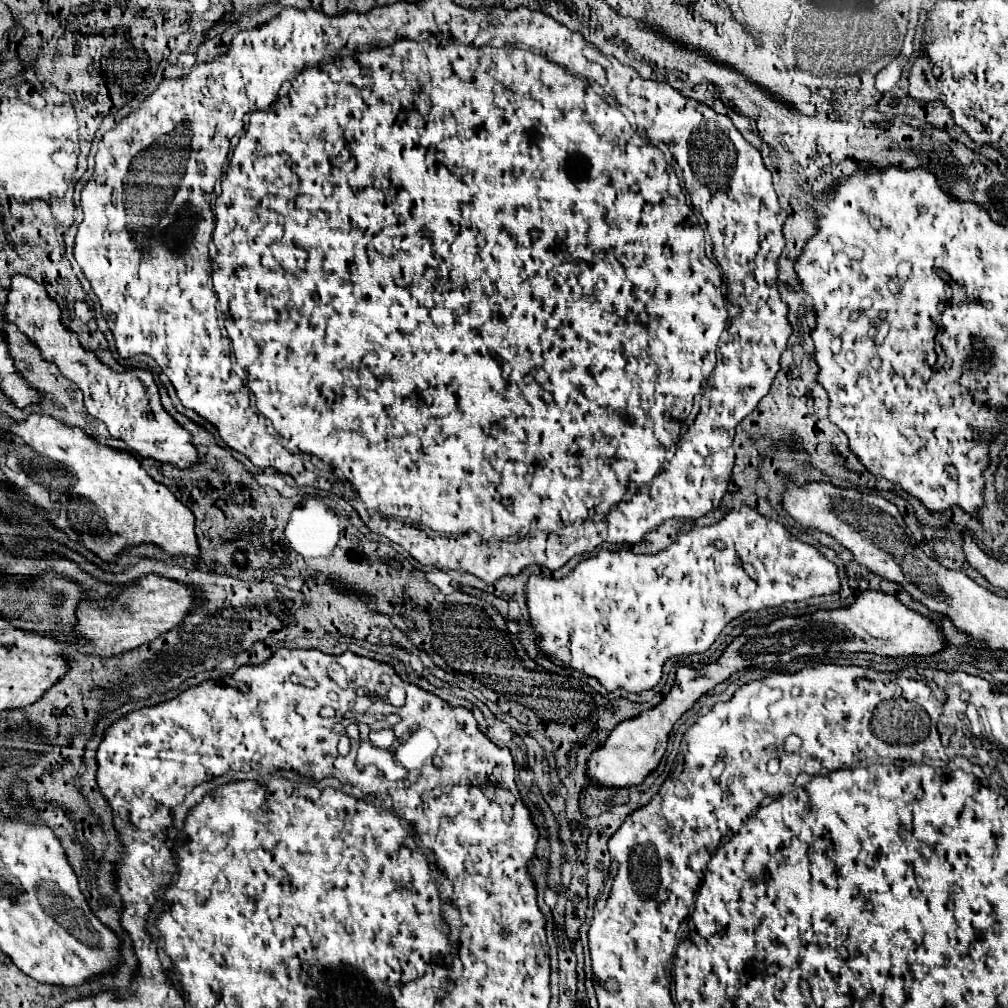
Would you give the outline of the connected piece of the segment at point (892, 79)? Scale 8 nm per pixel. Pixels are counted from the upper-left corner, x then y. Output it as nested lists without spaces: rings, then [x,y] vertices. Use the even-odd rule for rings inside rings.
[[[889,64],[887,68],[883,68],[883,70],[877,74],[875,88],[877,88],[879,92],[887,92],[887,90],[891,90],[899,80],[901,80],[901,64]]]

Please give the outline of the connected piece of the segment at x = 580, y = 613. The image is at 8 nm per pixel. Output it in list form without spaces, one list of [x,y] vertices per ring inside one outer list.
[[[741,506],[739,510],[731,510],[721,522],[705,526],[697,544],[681,544],[681,536],[683,534],[679,534],[669,548],[653,556],[633,554],[629,550],[601,550],[561,580],[531,576],[527,584],[527,604],[539,648],[559,666],[569,666],[599,678],[607,690],[625,688],[627,692],[641,692],[659,682],[667,658],[707,652],[721,630],[743,612],[839,590],[839,576],[833,562],[789,534],[783,524],[763,518],[755,508]]]

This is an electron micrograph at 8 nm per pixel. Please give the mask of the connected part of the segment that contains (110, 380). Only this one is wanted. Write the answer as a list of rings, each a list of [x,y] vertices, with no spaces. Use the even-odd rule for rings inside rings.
[[[15,274],[11,278],[11,288],[7,302],[3,306],[3,320],[15,324],[43,354],[47,362],[53,362],[61,374],[73,380],[85,396],[87,412],[105,422],[113,438],[125,440],[139,456],[153,458],[159,462],[169,462],[181,470],[187,470],[199,460],[195,444],[191,444],[191,432],[183,428],[171,414],[165,412],[159,398],[159,388],[153,374],[143,368],[133,368],[127,372],[115,372],[103,364],[95,352],[81,346],[75,332],[71,332],[61,320],[59,304],[47,294],[43,284]]]

